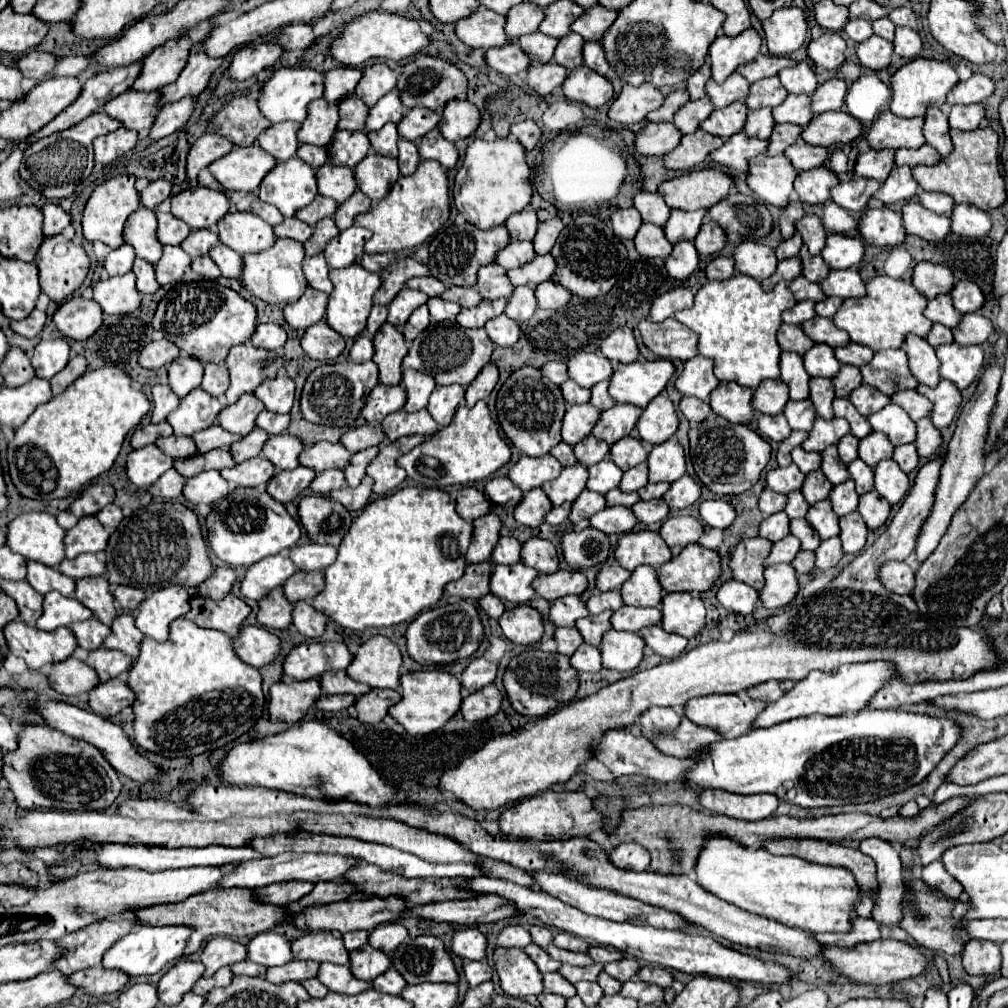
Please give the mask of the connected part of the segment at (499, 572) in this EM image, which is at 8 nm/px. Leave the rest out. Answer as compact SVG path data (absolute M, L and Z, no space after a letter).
M518 562L512 566L500 566L494 564L490 590L500 600L508 600L514 604L526 604L536 598L536 592L532 588L532 580L538 576L538 570Z

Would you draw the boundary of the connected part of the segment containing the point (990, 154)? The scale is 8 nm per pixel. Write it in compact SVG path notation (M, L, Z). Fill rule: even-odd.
M990 126L976 128L972 132L952 130L952 142L954 142L954 152L942 158L938 166L914 168L914 178L920 184L920 188L950 194L956 200L956 204L962 204L962 202L974 204L986 212L1000 208L1006 202L1006 186L1004 186L1004 176L1000 170L998 134Z

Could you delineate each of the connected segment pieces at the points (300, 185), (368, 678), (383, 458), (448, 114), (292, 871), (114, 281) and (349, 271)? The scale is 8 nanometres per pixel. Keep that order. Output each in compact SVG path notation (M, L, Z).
M296 156L288 162L276 164L276 168L260 184L260 200L268 202L268 204L274 204L282 212L282 216L286 216L286 218L296 216L296 212L302 210L304 206L308 206L316 196L318 196L316 170L310 168L306 162L302 162Z
M374 636L360 646L346 672L356 682L364 682L372 688L396 690L400 686L400 666L400 648L384 636Z
M406 436L396 442L386 442L386 446L380 448L380 454L372 462L372 466L368 466L368 476L374 478L374 494L384 496L404 482L406 472L396 464L396 460L400 454L422 444L424 440L424 436Z
M450 100L442 112L438 130L446 140L458 142L472 136L480 126L480 110L468 100Z
M284 852L272 858L262 858L262 860L248 860L242 862L224 882L220 882L220 888L248 888L248 890L258 890L274 882L288 882L288 880L306 880L312 884L326 882L326 880L338 880L346 870L354 868L352 858L342 858L338 854L296 854L296 852Z
M134 272L94 284L94 300L106 314L128 314L138 310L142 294L138 296Z
M348 266L340 270L330 270L330 280L334 284L334 290L328 300L326 320L344 338L358 338L366 326L366 320L372 308L372 296L380 288L380 274L368 272L362 266Z

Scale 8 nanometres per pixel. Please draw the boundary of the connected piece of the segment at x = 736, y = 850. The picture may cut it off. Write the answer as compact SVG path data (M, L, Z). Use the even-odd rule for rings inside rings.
M728 836L708 838L696 860L696 880L704 890L716 894L746 912L772 918L784 926L810 932L848 932L850 908L858 902L860 890L852 872L834 866L820 866L796 856L776 856L764 848L744 848ZM818 924L818 926L798 926Z

